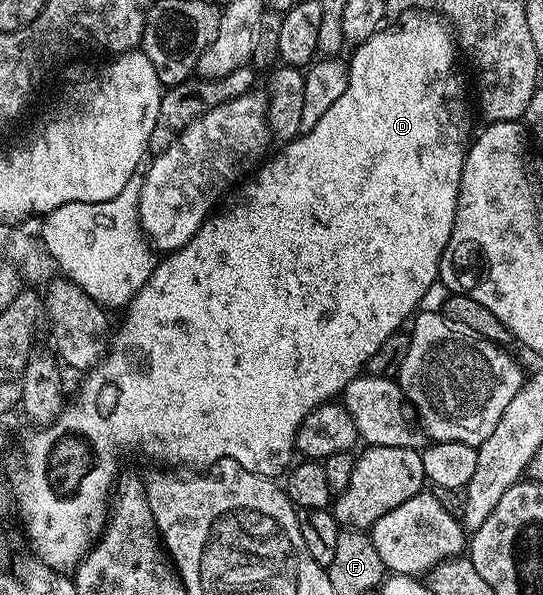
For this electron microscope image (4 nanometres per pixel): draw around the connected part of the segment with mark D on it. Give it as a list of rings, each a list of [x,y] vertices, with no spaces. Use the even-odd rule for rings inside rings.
[[[420,23],[418,25],[410,25],[396,31],[383,29],[374,34],[372,38],[364,43],[357,44],[352,55],[352,59],[348,61],[349,83],[348,88],[344,89],[339,100],[335,102],[320,117],[320,121],[312,127],[310,131],[299,134],[298,138],[290,140],[281,149],[275,150],[233,192],[234,200],[230,203],[227,211],[219,210],[212,213],[200,225],[200,229],[196,229],[196,233],[188,240],[183,247],[179,247],[176,251],[171,251],[165,256],[166,259],[154,272],[145,276],[144,282],[133,295],[130,300],[136,305],[130,307],[130,319],[123,325],[122,331],[112,331],[114,336],[114,351],[110,351],[110,359],[106,359],[106,367],[91,366],[85,372],[86,380],[82,383],[82,388],[78,391],[74,403],[67,402],[59,412],[56,419],[50,423],[52,430],[45,430],[44,433],[38,435],[39,439],[34,439],[38,448],[34,452],[34,459],[30,459],[30,475],[26,475],[26,479],[22,479],[22,515],[26,515],[23,519],[27,525],[31,526],[33,540],[29,550],[34,551],[38,559],[52,568],[63,573],[70,573],[77,568],[82,562],[82,551],[86,551],[86,543],[90,543],[90,539],[94,539],[94,531],[98,531],[98,523],[102,523],[102,491],[98,491],[98,487],[106,487],[106,483],[94,483],[94,451],[98,451],[98,447],[91,447],[88,442],[94,439],[94,443],[102,443],[102,447],[106,447],[106,443],[110,443],[110,447],[130,447],[130,443],[138,443],[138,447],[142,447],[142,451],[148,452],[148,460],[158,463],[171,463],[174,467],[210,467],[217,459],[222,459],[225,455],[238,455],[238,463],[243,472],[251,475],[269,475],[278,477],[283,474],[291,466],[292,460],[296,455],[295,443],[297,441],[297,431],[301,427],[301,423],[313,410],[316,410],[322,403],[331,402],[335,397],[341,396],[345,392],[349,383],[359,378],[366,370],[366,362],[368,357],[372,357],[372,353],[376,353],[376,349],[380,349],[380,345],[384,341],[388,341],[388,337],[399,334],[403,330],[402,322],[409,320],[411,316],[419,310],[422,298],[430,291],[433,283],[439,282],[438,266],[442,260],[444,249],[448,245],[448,237],[452,237],[452,225],[456,217],[456,205],[459,197],[459,183],[462,180],[463,161],[466,157],[470,136],[470,117],[468,115],[468,107],[464,99],[462,85],[454,67],[454,55],[456,56],[456,47],[451,34],[446,32],[436,23]],[[82,467],[88,467],[90,470],[90,479],[86,479],[86,475],[82,475]]]

